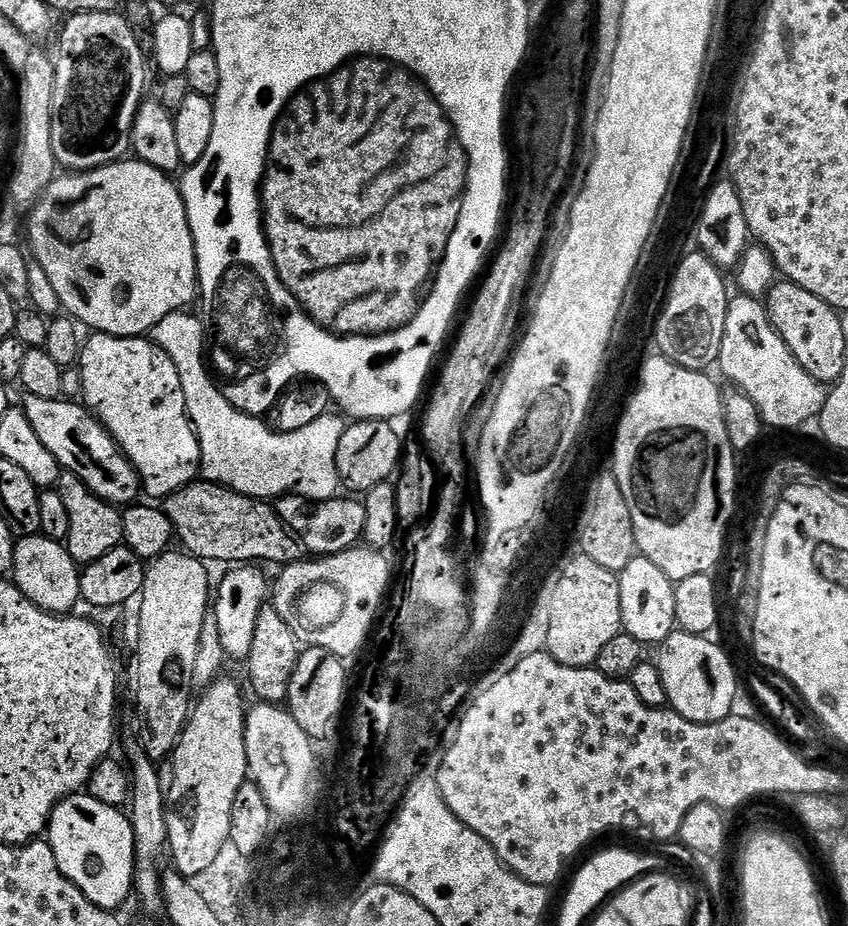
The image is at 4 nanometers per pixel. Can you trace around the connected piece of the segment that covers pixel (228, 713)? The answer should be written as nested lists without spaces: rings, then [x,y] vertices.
[[[217,678],[208,688],[199,693],[188,717],[188,725],[176,743],[176,750],[170,757],[173,780],[166,788],[166,809],[168,812],[168,848],[170,856],[176,859],[175,871],[185,878],[197,878],[218,856],[224,843],[230,840],[231,814],[235,796],[249,779],[244,724],[246,705],[240,688],[232,680]]]

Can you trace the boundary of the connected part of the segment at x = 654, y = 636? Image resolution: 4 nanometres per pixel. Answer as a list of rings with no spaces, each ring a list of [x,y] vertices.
[[[637,555],[630,563],[619,572],[621,588],[621,622],[623,631],[632,636],[638,643],[645,646],[660,646],[672,632],[677,631],[676,622],[676,584],[654,562],[650,562],[645,556]]]

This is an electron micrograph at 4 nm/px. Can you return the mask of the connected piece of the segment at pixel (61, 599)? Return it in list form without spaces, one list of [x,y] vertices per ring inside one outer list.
[[[43,534],[21,536],[15,541],[12,549],[11,575],[20,592],[32,603],[37,604],[43,612],[50,612],[54,616],[62,616],[73,611],[80,599],[81,569],[70,558],[67,547],[63,543],[54,546],[54,540]]]

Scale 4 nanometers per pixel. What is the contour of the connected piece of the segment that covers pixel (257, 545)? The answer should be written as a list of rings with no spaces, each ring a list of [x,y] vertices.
[[[192,481],[165,497],[162,509],[171,521],[177,541],[182,542],[181,547],[207,563],[258,564],[262,561],[283,566],[303,559],[303,545],[289,535],[267,501],[242,495],[221,484]]]

